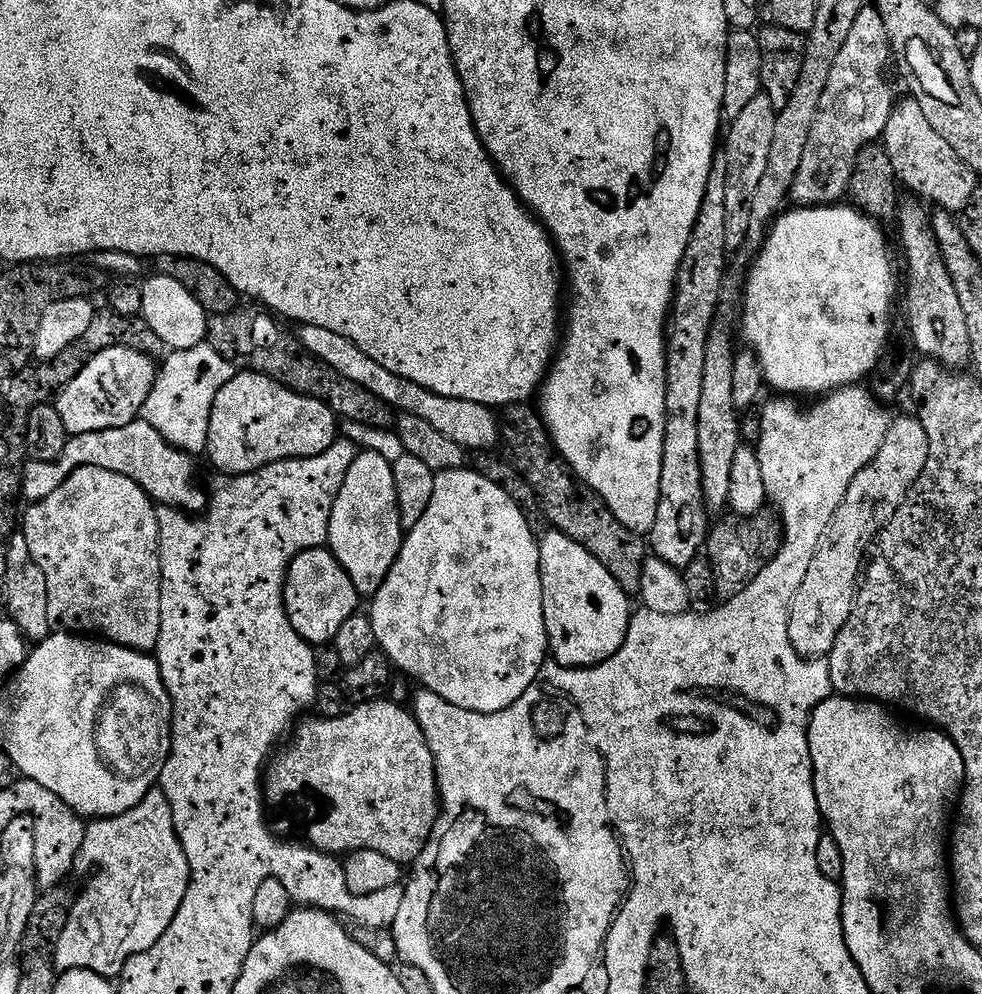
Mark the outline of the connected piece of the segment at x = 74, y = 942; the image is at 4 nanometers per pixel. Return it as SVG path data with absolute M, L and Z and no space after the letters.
M163 791L148 792L146 798L142 798L134 810L126 810L126 814L96 818L89 824L92 825L83 829L74 868L77 873L89 872L92 877L72 901L66 930L62 930L62 938L58 938L54 945L54 964L66 972L90 970L99 976L116 978L127 960L135 961L143 952L153 948L166 930L170 930L186 898L192 871L186 850L182 850L182 842L174 830L174 814Z

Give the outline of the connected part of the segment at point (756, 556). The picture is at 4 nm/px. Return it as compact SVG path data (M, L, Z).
M761 514L750 516L739 521L720 520L711 525L706 555L712 561L712 574L714 577L714 592L717 597L731 598L746 590L762 574L762 570L778 554L784 541L784 529L781 521L775 515Z

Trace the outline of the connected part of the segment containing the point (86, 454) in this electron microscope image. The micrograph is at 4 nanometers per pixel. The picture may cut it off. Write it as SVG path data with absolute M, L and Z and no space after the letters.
M137 418L126 426L118 426L114 430L98 430L90 434L69 436L64 453L57 460L42 462L29 459L24 465L22 477L22 496L25 501L35 502L54 494L74 470L82 466L98 466L102 470L114 470L114 474L122 474L122 478L130 478L157 505L166 508L179 508L189 514L200 514L208 507L210 499L207 491L200 489L196 481L197 461L186 452L181 452L154 426L150 426Z

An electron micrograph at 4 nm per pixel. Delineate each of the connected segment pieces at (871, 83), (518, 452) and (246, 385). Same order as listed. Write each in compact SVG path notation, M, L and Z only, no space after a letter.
M875 6L864 7L858 14L858 18L854 21L854 26L850 30L850 38L846 38L846 43L842 46L842 51L838 54L834 67L830 69L830 82L826 82L826 90L822 94L822 106L818 106L818 118L814 118L814 130L810 130L810 142L806 142L806 154L802 154L802 166L798 166L798 178L794 178L794 186L792 187L792 195L790 197L793 205L802 208L825 208L828 204L841 203L849 195L852 187L852 175L858 162L858 154L867 144L877 143L884 135L886 122L890 122L894 99L892 100L892 88L888 85L888 76L884 71L888 68L888 59L891 61L893 56L892 44L888 41L888 31L886 30L886 22L882 18L882 14Z
M525 402L510 404L503 409L500 429L503 455L508 463L516 467L516 472L526 478L540 499L540 510L545 521L551 527L553 524L562 535L569 536L577 549L598 558L598 562L606 566L611 583L617 588L621 588L625 594L639 593L644 563L650 559L650 548L645 537L622 526L622 522L614 518L612 511L593 488L582 487L571 466L553 444L543 415L532 406Z
M240 370L230 382L226 382L226 386L222 386L222 390L218 390L218 398L214 398L206 456L225 477L241 476L262 470L274 462L317 456L330 450L337 439L338 418L325 404L306 398L262 374Z

